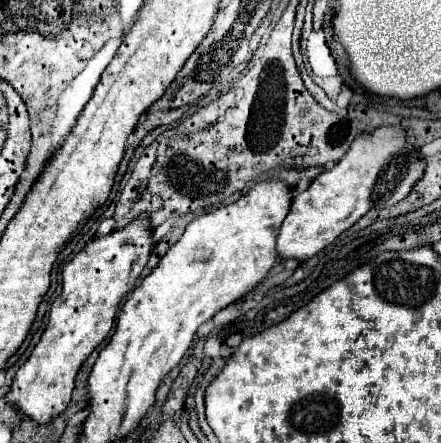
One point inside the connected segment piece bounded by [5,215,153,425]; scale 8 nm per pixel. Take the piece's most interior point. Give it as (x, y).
(95, 281)

